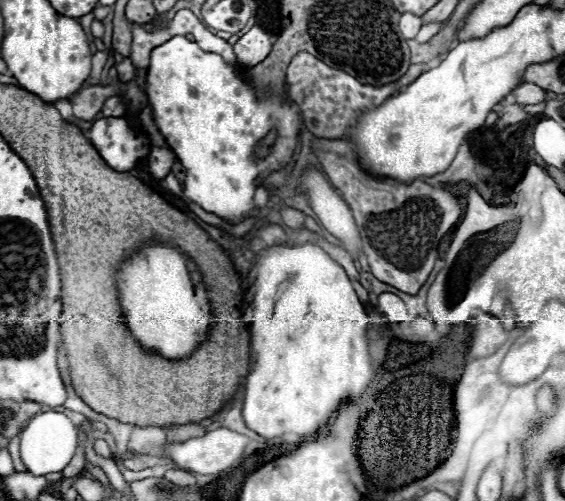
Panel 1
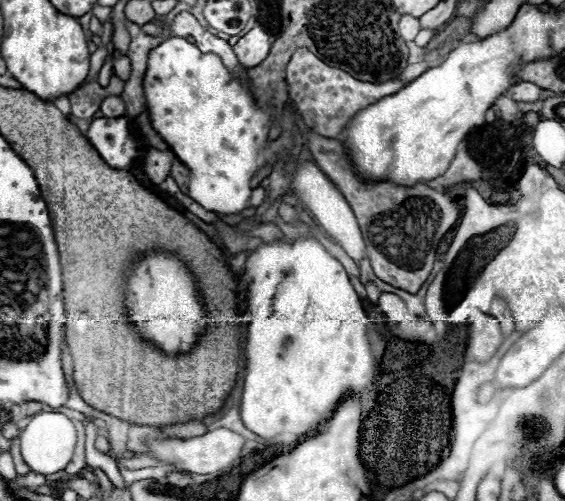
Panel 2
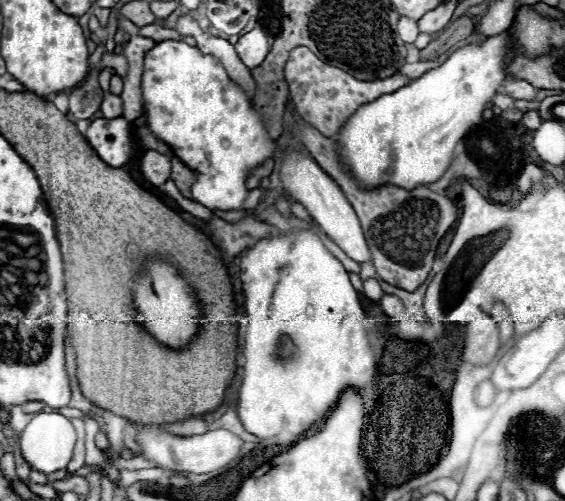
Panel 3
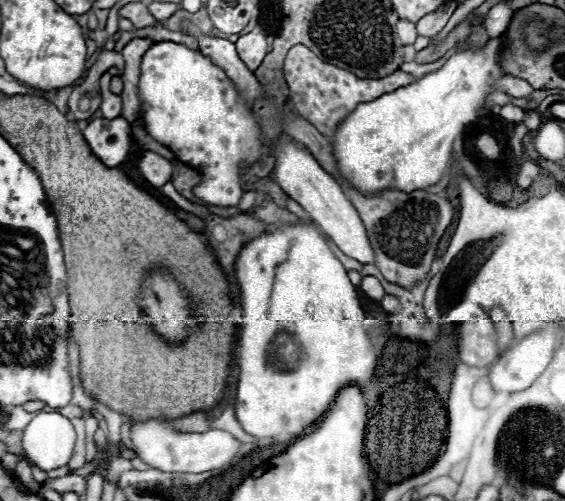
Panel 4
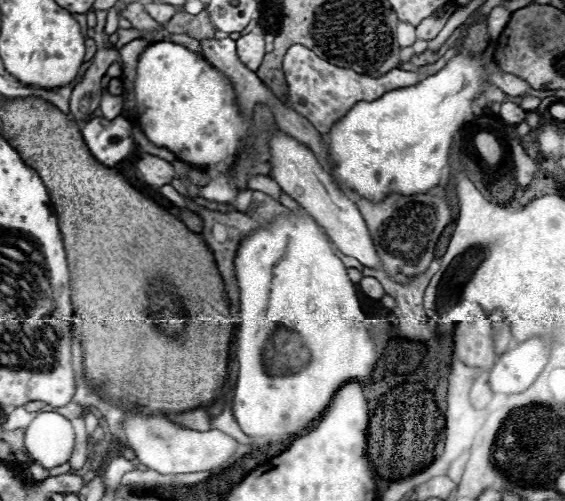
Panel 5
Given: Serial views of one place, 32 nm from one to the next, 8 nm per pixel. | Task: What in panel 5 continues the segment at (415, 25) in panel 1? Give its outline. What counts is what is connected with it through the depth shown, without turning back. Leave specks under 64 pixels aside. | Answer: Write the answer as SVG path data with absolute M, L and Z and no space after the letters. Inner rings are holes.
M400 22L400 24L398 24L398 30L396 30L396 38L398 38L398 44L400 44L402 48L412 46L412 44L416 42L416 36L414 36L414 26Z

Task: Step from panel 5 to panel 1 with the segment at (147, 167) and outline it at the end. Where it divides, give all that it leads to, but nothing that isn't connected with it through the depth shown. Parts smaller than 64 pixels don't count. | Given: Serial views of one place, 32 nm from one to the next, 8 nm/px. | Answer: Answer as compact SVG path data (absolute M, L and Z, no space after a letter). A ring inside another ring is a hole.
M150 148L148 152L148 172L150 176L160 182L170 174L170 168L174 164L174 154L168 148Z

